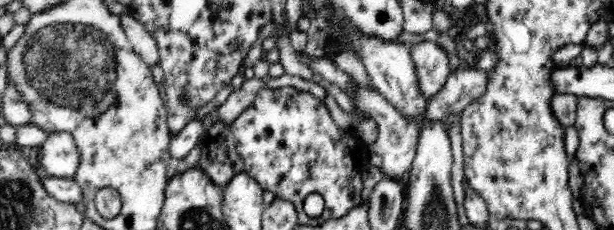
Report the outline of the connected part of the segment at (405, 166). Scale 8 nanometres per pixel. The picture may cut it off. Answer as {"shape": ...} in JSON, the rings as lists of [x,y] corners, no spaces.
{"shape":[[[360,87],[360,93],[356,94],[357,105],[360,109],[367,111],[375,120],[378,129],[378,135],[373,143],[367,145],[367,160],[369,164],[375,165],[383,174],[383,179],[393,180],[397,183],[405,179],[415,157],[415,150],[418,140],[418,133],[423,120],[405,120],[391,104],[389,104],[377,89],[367,90]]]}

